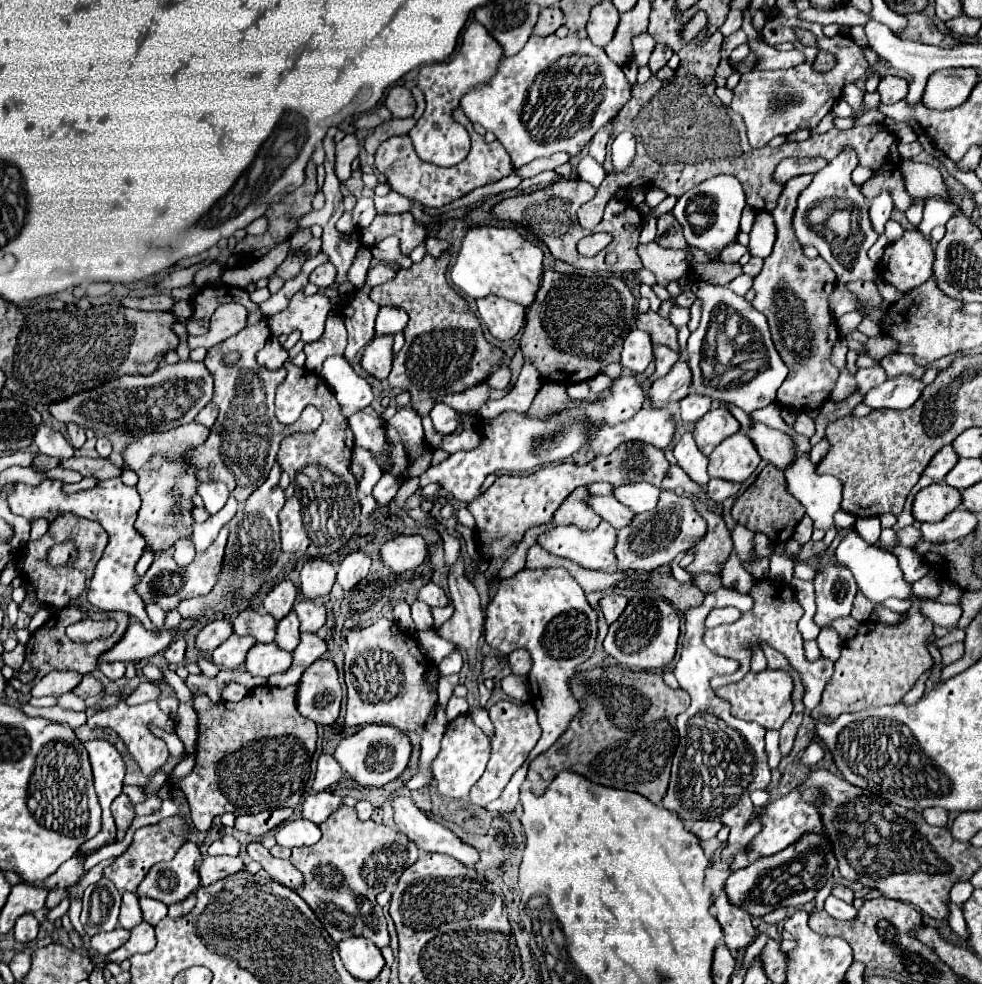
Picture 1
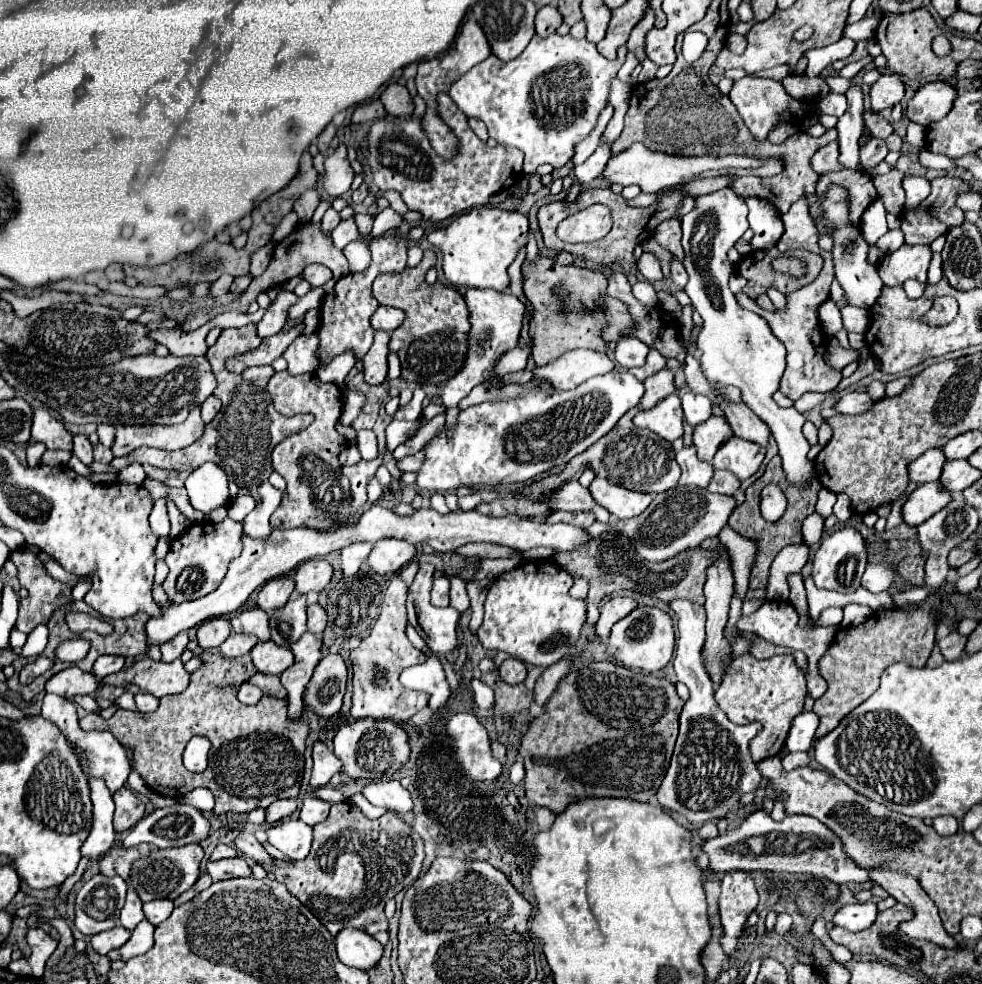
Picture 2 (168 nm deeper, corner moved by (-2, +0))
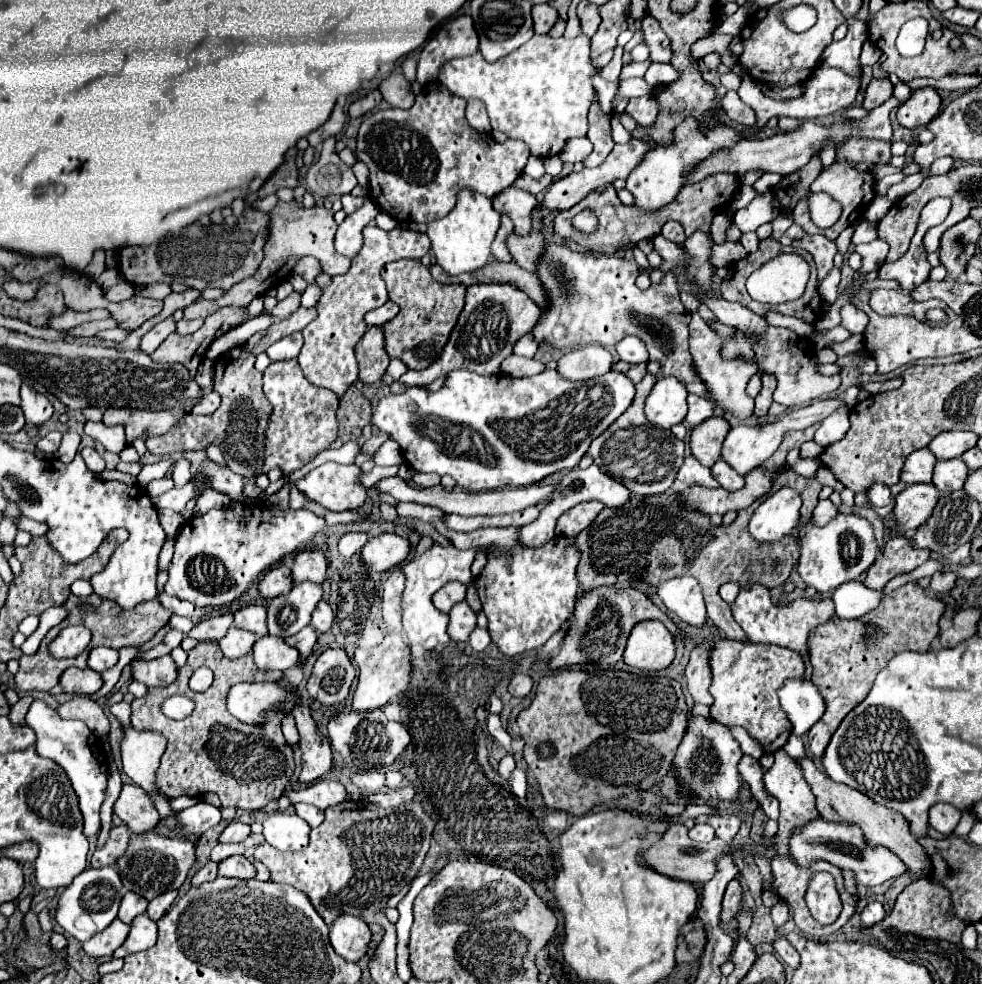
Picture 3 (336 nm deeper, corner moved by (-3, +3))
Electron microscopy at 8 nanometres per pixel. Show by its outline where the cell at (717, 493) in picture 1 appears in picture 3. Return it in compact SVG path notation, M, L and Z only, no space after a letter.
M718 459L714 465L712 465L712 475L714 479L720 483L722 489L726 491L738 491L744 487L744 477L738 475L726 461Z

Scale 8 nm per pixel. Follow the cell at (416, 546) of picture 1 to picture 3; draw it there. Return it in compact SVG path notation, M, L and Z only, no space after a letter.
M382 533L372 537L362 547L362 561L370 571L388 571L402 565L410 555L410 543L406 537Z

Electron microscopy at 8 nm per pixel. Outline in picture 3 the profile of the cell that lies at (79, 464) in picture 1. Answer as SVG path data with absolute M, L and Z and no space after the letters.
M242 345L226 351L216 361L216 377L214 377L214 391L222 397L222 405L212 415L188 415L176 427L172 427L162 437L148 437L146 449L152 455L168 457L172 453L184 451L202 451L208 445L218 445L224 453L224 459L236 475L242 475L248 481L256 479L258 467L264 463L264 449L266 449L266 429L268 417L272 415L272 405L262 393L262 373L254 369L256 355L248 353Z

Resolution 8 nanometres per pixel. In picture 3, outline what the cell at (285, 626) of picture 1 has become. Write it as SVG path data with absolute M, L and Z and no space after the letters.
M314 583L294 585L286 597L276 597L268 607L268 631L276 637L292 637L310 623L316 603L322 599L322 587Z

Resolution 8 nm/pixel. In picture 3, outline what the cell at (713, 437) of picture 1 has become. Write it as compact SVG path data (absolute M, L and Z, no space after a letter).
M710 417L698 427L694 427L690 437L690 449L692 455L706 467L712 467L714 461L720 457L722 441L726 439L730 431L730 423L724 417Z

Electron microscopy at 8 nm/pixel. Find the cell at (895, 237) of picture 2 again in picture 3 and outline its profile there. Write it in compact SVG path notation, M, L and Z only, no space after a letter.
M874 239L870 243L856 245L856 251L864 259L864 265L862 265L860 273L868 273L868 271L876 271L884 263L884 259L888 255L888 243L884 239Z

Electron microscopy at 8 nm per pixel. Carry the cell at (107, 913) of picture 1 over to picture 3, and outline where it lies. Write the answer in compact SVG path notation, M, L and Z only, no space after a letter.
M102 867L102 869L88 869L80 873L72 885L66 887L58 901L56 921L60 927L70 933L78 941L88 941L92 935L104 931L118 915L120 901L124 897L124 885L120 881L120 875L114 867Z

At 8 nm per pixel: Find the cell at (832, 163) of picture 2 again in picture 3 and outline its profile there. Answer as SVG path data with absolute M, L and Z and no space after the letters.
M854 139L836 145L836 161L846 163L888 163L890 143L876 139Z

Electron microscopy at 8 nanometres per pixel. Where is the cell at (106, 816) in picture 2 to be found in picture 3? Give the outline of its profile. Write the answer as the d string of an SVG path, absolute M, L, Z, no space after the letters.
M34 701L26 713L26 725L32 727L38 735L38 755L44 755L56 761L70 777L72 787L80 801L80 811L84 815L84 835L94 837L100 827L100 807L106 799L106 781L108 781L108 761L96 733L92 733L84 721L62 719L54 709L46 707L44 701Z

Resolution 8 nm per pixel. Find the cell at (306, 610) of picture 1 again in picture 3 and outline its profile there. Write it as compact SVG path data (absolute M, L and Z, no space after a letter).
M320 601L320 605L316 605L316 609L312 613L310 625L316 629L318 635L322 635L332 627L332 619L334 619L334 613L332 613L330 605L326 601Z

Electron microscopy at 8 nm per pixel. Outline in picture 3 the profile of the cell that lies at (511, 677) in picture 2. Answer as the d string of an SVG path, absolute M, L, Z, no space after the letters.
M516 673L510 681L510 687L508 687L510 695L514 697L526 697L530 691L532 691L532 679L528 675L522 675L522 673Z

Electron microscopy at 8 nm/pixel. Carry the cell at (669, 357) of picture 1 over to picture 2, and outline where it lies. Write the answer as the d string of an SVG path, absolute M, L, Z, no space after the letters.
M651 350L649 356L647 356L647 360L645 360L645 364L639 366L639 368L631 368L629 372L635 374L635 378L645 380L645 378L649 378L651 374L655 374L655 372L659 372L659 370L663 370L663 368L665 368L665 358L659 356L659 352Z

